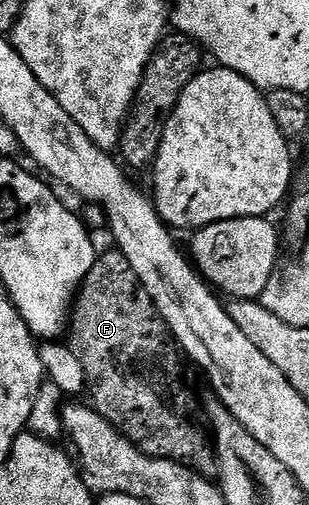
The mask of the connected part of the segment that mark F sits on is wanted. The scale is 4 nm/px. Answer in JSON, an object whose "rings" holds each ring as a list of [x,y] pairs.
{"rings":[[[111,248],[107,254],[105,252],[99,253],[98,258],[94,261],[92,268],[88,272],[88,276],[82,281],[72,311],[72,321],[68,326],[68,345],[71,350],[77,353],[80,364],[84,364],[84,376],[86,377],[88,395],[90,394],[91,398],[89,398],[89,401],[94,409],[97,410],[100,416],[104,416],[104,420],[108,420],[111,424],[118,427],[131,442],[138,445],[142,449],[143,454],[150,454],[153,458],[167,458],[173,462],[179,462],[182,466],[188,466],[191,470],[195,470],[197,474],[203,476],[218,474],[218,455],[214,453],[212,430],[204,413],[203,399],[198,399],[197,392],[190,387],[190,382],[186,379],[186,370],[182,367],[184,358],[180,353],[179,347],[176,345],[169,328],[167,328],[165,320],[159,316],[158,308],[148,296],[148,292],[139,286],[136,272],[121,250]]]}

